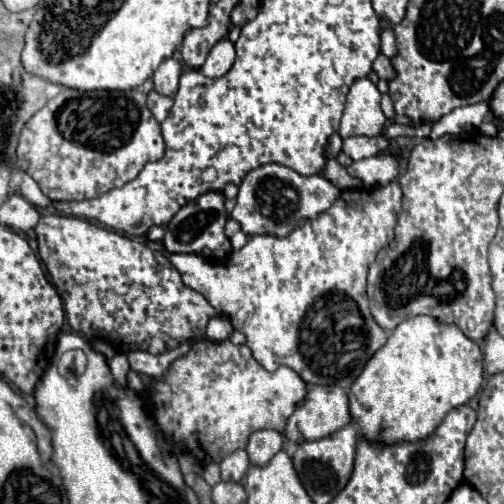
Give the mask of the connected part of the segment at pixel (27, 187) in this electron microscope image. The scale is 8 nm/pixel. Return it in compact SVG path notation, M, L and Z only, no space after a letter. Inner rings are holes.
M24 174L24 176L22 176L20 194L22 194L28 202L32 202L34 206L40 206L40 208L46 208L46 206L50 206L50 204L52 204L52 202L50 202L42 192L40 192L38 184L36 184L28 174Z

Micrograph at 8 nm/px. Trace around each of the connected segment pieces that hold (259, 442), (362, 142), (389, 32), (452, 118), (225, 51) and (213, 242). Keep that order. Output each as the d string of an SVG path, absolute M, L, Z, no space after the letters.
M258 430L248 438L246 452L252 464L268 464L268 460L282 448L282 434L276 430Z
M350 136L350 138L344 138L342 152L348 154L352 160L360 160L366 156L376 156L376 154L384 152L388 146L390 146L390 142L384 136L374 136L374 138Z
M392 28L382 30L382 34L380 34L380 52L388 58L396 56L396 40L394 40L394 30Z
M486 100L480 104L456 108L432 126L430 138L440 138L442 134L462 134L462 132L476 130L484 122L488 112L490 112L490 102L486 102Z
M224 38L210 50L210 54L202 66L202 74L206 74L208 78L220 78L232 68L234 58L236 58L234 44L228 38Z
M206 192L204 196L192 200L192 204L180 208L180 212L176 212L176 216L166 224L164 248L170 254L198 254L212 262L226 260L228 254L232 252L232 246L224 234L224 224L226 224L226 212L222 192Z

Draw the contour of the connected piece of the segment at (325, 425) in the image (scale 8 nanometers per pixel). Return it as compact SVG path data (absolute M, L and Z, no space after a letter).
M310 386L302 404L294 410L286 424L286 438L292 442L310 442L330 436L352 420L348 412L348 394L340 386Z

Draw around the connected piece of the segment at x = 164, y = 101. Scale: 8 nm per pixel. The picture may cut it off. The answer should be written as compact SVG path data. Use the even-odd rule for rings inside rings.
M152 90L148 94L148 108L154 114L154 118L158 122L162 122L168 116L170 108L172 108L172 98L170 96L160 96L156 90Z

